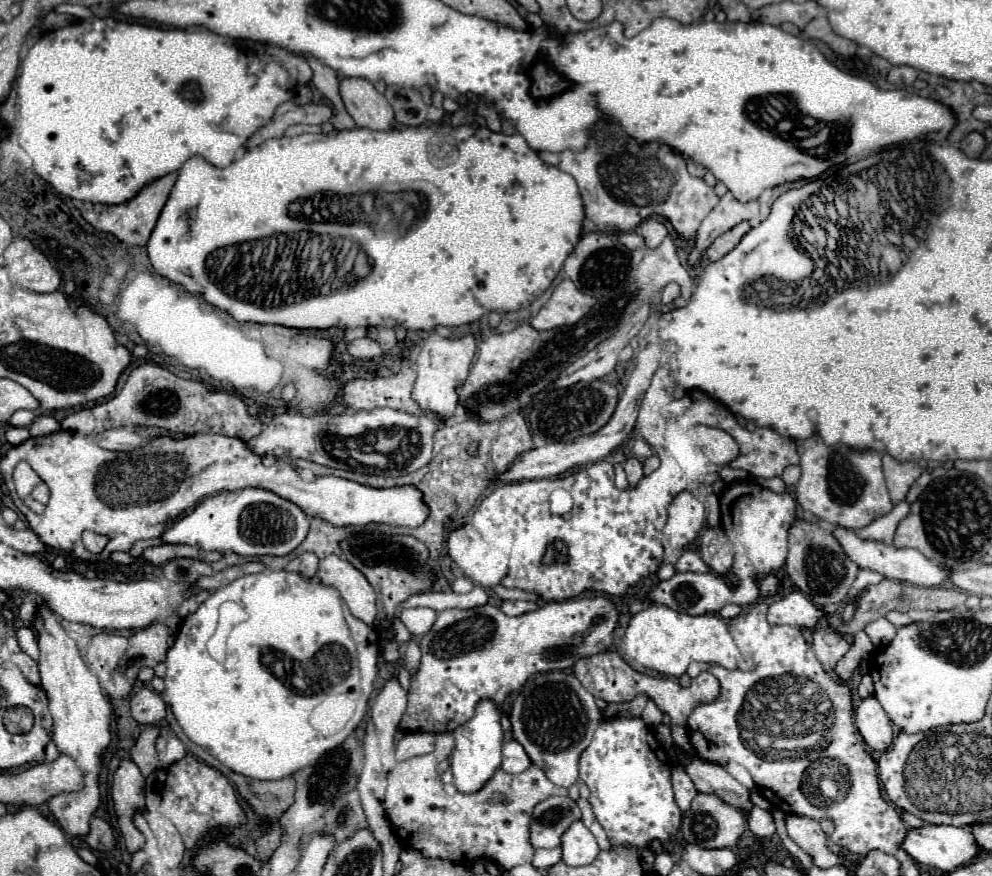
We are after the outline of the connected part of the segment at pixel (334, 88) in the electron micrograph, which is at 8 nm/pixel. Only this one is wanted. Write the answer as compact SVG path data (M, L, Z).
M305 58L307 62L309 62L309 66L311 66L311 70L313 70L313 84L315 84L315 88L323 94L323 96L327 96L329 100L331 100L331 104L335 106L335 110L339 112L339 114L343 114L345 112L345 106L343 106L343 100L341 100L341 96L339 96L339 80L337 80L337 72L333 72L331 68L325 68L321 62L317 62L317 60L313 60L313 58Z

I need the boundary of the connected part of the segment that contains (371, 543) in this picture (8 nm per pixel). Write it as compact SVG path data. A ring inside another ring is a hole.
M363 532L353 534L347 540L341 542L341 550L345 558L365 574L369 584L373 586L377 594L377 610L379 610L379 624L383 630L383 660L385 662L399 662L399 642L393 640L391 624L397 618L399 606L415 594L421 594L425 590L431 590L437 582L437 574L433 572L429 564L429 550L423 542L415 540L413 536L387 536L387 554L385 554L385 536L377 532Z

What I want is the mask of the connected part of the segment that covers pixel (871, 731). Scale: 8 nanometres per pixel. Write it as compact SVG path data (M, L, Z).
M877 698L861 700L855 710L855 726L873 752L885 752L893 742L893 726Z

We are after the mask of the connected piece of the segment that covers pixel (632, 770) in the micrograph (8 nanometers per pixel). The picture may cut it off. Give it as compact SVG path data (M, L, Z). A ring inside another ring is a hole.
M615 718L603 720L595 730L593 742L583 750L579 758L579 778L589 786L589 804L607 832L613 846L631 846L637 850L647 848L653 840L665 844L681 826L681 810L675 804L671 788L671 766L663 746L657 742L653 730L643 722L643 718Z

